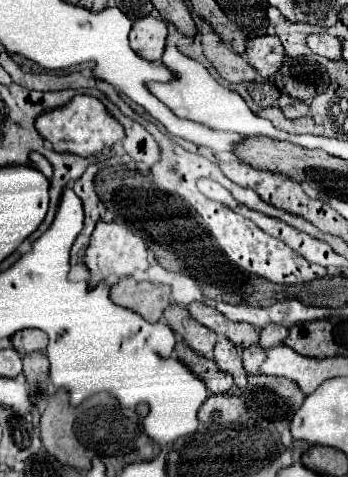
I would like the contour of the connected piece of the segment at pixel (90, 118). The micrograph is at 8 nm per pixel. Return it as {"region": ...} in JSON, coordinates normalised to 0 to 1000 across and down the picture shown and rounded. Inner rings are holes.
{"region":[[[224,199],[195,220],[115,241],[103,254],[103,270],[132,296],[149,300],[155,317],[213,321],[230,329],[276,325],[299,308],[322,308],[328,300],[356,291],[351,262],[328,245],[316,245],[305,224],[276,203],[259,203],[259,199]]]}

